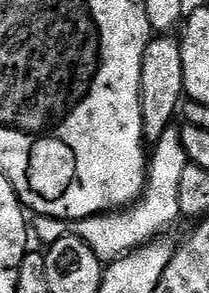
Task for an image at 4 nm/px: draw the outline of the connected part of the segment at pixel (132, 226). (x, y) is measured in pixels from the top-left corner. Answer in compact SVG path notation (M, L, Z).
M172 126L161 134L161 138L150 149L147 162L147 184L143 187L143 194L134 204L102 216L90 216L84 220L55 220L51 216L35 216L33 220L33 236L43 240L46 236L81 236L85 243L98 252L99 259L104 265L135 252L142 244L162 237L170 224L180 223L181 210L178 200L181 197L177 189L181 187L181 173L189 163L185 148L181 146L179 128Z

